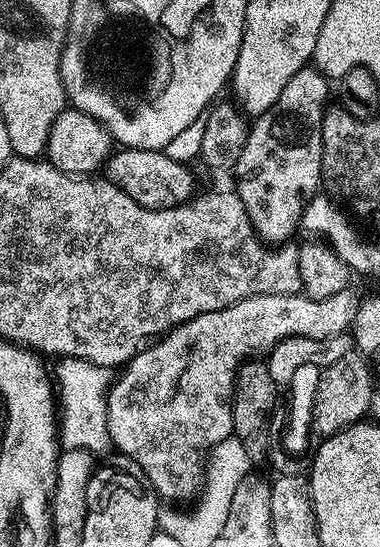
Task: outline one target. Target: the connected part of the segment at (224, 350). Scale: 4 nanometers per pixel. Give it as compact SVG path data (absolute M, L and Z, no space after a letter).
M302 292L255 295L184 321L160 339L146 344L118 372L121 373L118 377L116 374L109 387L105 410L112 448L143 467L158 498L165 500L166 497L169 503L192 502L202 492L205 483L207 454L223 443L223 439L233 436L233 384L242 361L254 355L268 354L269 350L288 337L327 339L349 333L355 314L355 302L349 296L348 292L331 295L331 299L311 299Z

